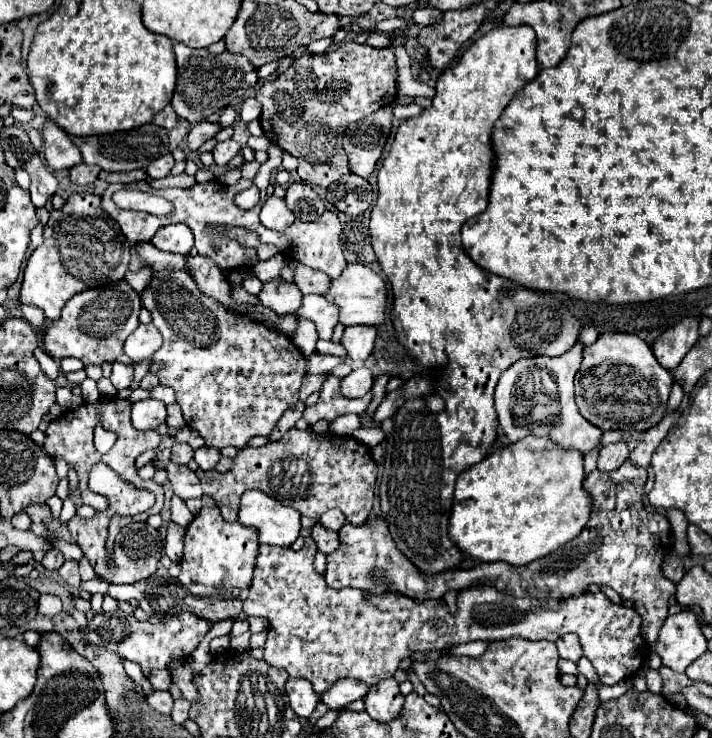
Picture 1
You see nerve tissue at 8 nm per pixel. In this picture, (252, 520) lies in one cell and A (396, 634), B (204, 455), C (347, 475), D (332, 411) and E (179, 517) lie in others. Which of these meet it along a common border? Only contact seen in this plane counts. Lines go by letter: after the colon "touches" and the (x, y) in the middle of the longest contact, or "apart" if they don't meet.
A: touches (274, 545)
B: apart
C: touches (267, 494)
D: apart
E: apart

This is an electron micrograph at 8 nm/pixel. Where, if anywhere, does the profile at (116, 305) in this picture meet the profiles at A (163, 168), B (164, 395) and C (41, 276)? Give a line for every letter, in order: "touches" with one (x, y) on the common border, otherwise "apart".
A: apart
B: apart
C: touches (80, 292)

